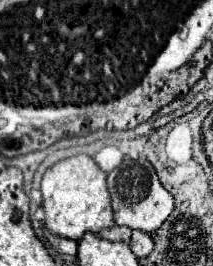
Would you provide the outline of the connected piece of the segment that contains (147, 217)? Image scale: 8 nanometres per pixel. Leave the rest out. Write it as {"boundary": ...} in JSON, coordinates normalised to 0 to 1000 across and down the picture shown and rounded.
{"boundary":[[[577,594],[577,609],[531,647],[502,654],[502,707],[531,759],[540,835],[559,850],[596,850],[615,865],[662,865],[709,880],[793,820],[812,789],[812,737],[756,699],[728,632],[671,594],[653,602]]]}

